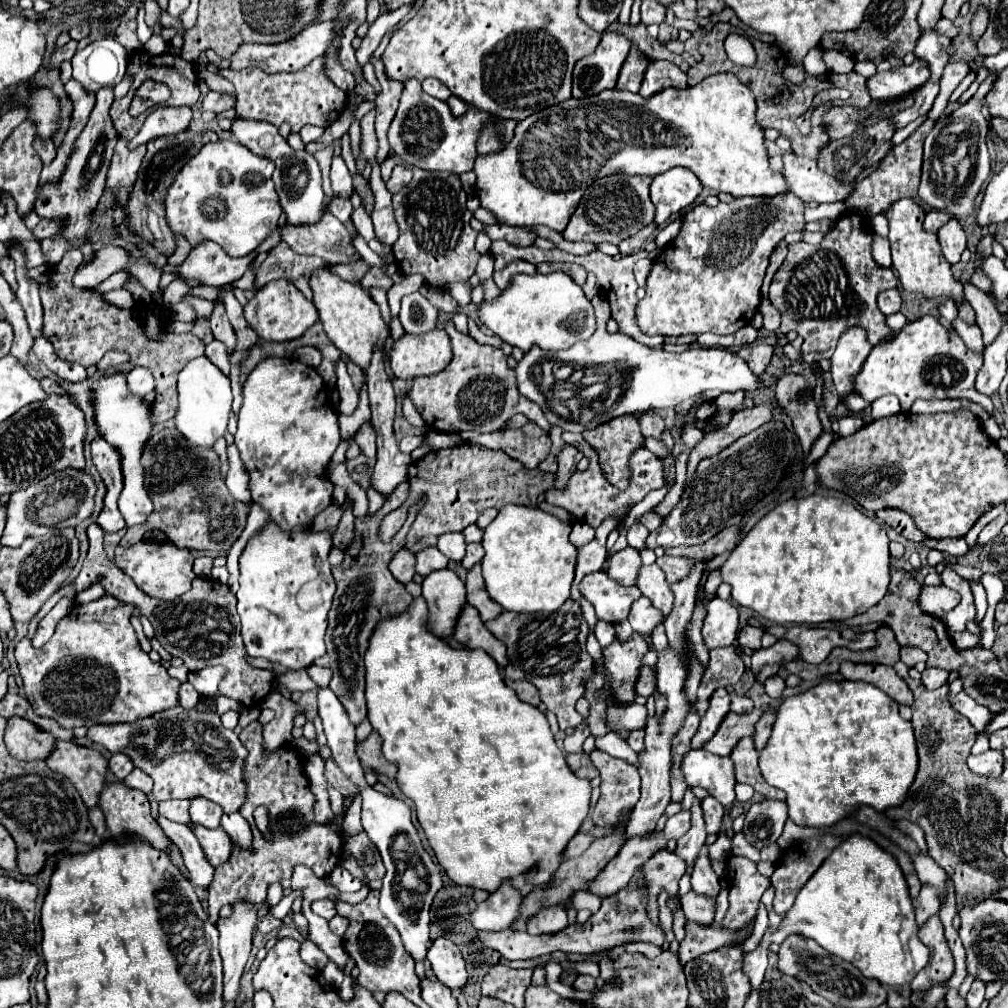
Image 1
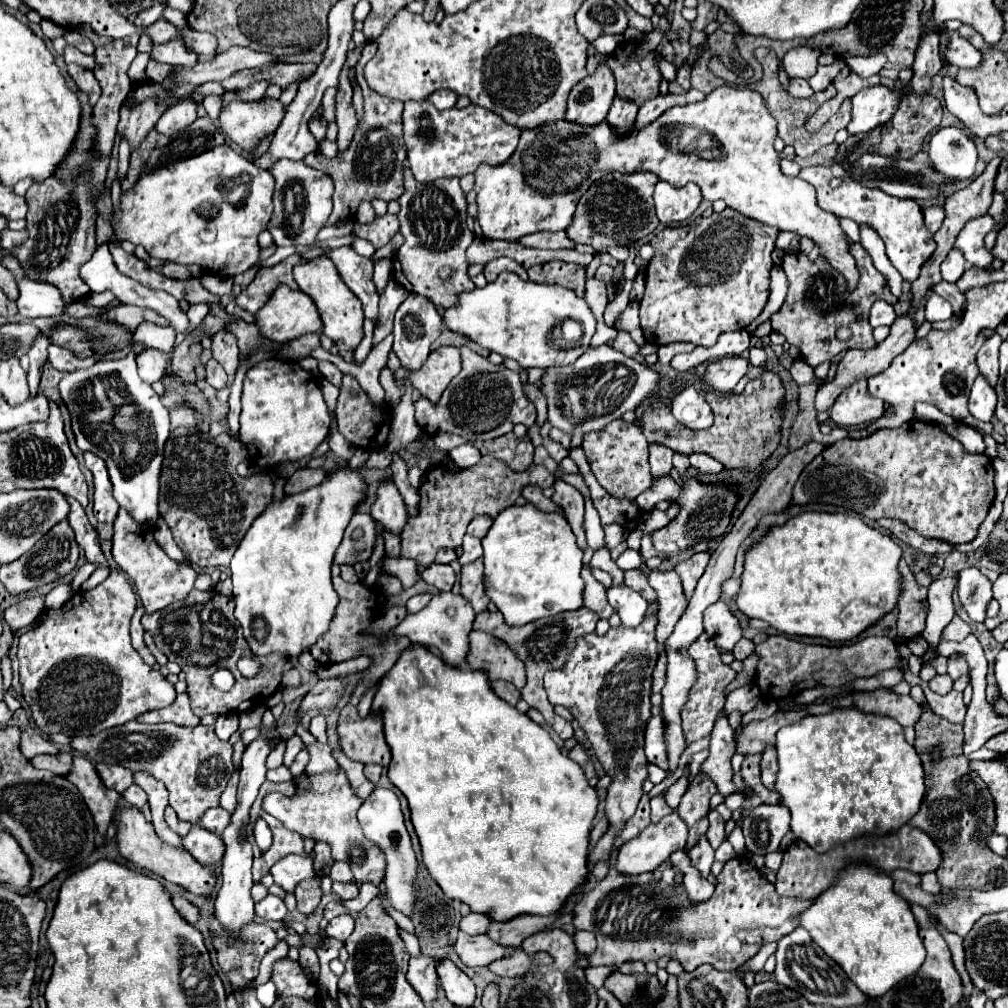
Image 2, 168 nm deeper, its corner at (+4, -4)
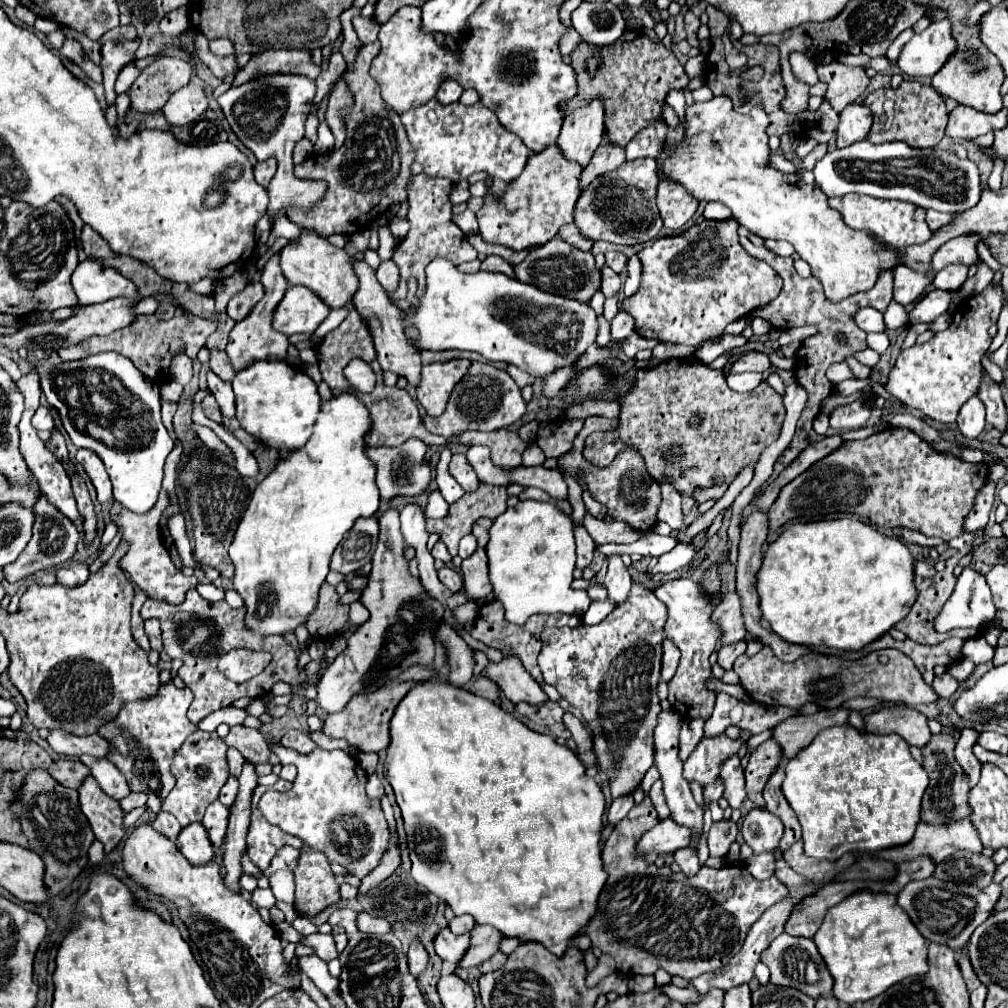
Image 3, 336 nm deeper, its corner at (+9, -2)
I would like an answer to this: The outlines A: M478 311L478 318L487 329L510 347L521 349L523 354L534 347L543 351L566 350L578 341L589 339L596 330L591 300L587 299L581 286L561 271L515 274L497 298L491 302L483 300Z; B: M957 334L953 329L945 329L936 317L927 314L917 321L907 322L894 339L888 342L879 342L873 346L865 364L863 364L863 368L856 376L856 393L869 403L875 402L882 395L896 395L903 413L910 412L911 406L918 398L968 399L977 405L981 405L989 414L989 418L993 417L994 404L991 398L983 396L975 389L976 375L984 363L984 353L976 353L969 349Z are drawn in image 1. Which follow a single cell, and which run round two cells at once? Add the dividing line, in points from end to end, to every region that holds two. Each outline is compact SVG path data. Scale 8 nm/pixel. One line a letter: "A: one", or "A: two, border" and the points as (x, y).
A: one
B: one

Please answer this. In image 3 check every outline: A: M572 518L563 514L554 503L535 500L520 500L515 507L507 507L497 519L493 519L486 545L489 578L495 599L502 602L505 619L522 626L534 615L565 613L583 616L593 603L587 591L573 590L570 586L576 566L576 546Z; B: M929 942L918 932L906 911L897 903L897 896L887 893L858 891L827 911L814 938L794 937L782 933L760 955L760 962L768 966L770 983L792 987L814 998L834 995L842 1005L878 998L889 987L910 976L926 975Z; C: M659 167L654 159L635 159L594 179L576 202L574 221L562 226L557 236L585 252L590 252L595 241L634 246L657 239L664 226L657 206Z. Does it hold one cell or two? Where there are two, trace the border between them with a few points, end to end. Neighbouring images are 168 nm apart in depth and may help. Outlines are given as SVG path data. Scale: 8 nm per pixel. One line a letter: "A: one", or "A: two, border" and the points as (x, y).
A: one
B: two, border (813, 938), (815, 947), (833, 981), (832, 993)
C: two, border (573, 221), (584, 236), (594, 241)

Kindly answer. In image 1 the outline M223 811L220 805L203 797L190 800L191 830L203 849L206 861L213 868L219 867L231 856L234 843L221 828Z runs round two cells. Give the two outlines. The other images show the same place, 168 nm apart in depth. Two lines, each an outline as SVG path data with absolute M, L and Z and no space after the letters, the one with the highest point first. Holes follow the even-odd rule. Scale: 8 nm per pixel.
M203 797L190 800L190 817L192 824L203 825L209 830L218 829L223 816L220 805Z
M192 824L191 830L201 849L203 849L206 861L213 868L219 867L231 856L234 843L221 826L218 829L209 830L204 828L203 825Z

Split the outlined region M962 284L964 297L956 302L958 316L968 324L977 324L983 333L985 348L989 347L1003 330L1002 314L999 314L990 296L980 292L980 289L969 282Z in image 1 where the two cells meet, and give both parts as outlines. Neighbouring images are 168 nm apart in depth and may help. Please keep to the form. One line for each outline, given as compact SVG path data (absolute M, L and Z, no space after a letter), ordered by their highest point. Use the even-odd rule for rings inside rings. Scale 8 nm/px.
M969 282L962 283L964 288L964 297L976 314L976 324L980 327L983 335L985 348L989 347L1001 334L1004 326L1002 314L996 309L993 299L987 294L980 292L980 289L974 287Z
M962 297L962 300L956 302L958 316L965 321L966 323L970 323L971 325L976 324L976 314L971 307L970 303L967 302L965 297Z

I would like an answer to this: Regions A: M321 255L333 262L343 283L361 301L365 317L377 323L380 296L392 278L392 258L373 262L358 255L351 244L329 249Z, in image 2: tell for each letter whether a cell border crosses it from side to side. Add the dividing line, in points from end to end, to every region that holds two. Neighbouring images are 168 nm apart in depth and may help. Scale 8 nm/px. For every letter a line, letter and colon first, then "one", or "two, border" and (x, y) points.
A: two, border (374, 262), (373, 282), (379, 296)

